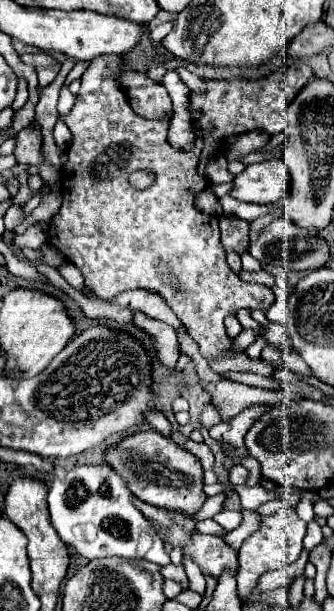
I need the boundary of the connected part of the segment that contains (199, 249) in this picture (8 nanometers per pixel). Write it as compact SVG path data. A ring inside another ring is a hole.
M103 55L103 57L95 57L89 65L89 69L83 73L81 77L81 91L77 95L77 101L73 105L73 109L67 113L67 115L59 115L59 121L63 121L71 133L73 133L73 145L67 149L67 163L63 165L61 169L61 179L63 179L63 203L61 203L61 209L59 213L49 221L49 243L55 245L67 259L69 263L73 263L81 273L83 273L83 279L85 279L85 287L89 287L97 297L101 299L111 299L115 297L117 293L121 291L129 291L129 289L149 289L149 291L155 291L159 293L167 303L169 307L173 309L173 313L187 325L187 331L191 335L191 339L199 345L199 351L201 355L209 361L209 367L217 373L227 373L227 371L239 371L239 373L257 373L257 375L265 375L265 377L273 377L275 371L271 365L265 365L265 361L253 361L249 359L245 353L235 353L231 351L231 339L227 337L225 333L225 325L223 325L223 319L229 315L229 313L235 313L239 311L241 307L251 307L251 309L269 309L273 303L275 303L275 293L263 285L253 285L253 283L245 283L241 281L225 263L225 251L221 247L221 241L219 241L219 227L218 218L212 215L203 215L195 205L193 205L193 199L203 191L207 189L209 181L207 181L207 175L205 175L205 167L207 163L219 155L219 149L221 149L221 143L231 137L231 135L241 135L241 133L247 133L247 131L267 131L269 135L277 135L281 133L285 127L287 127L287 119L283 117L283 109L287 107L287 103L301 91L301 87L313 77L313 71L309 65L301 63L301 65L291 65L291 67L283 67L279 71L273 71L269 73L267 77L261 77L261 79L203 79L203 85L207 87L205 91L191 91L189 95L189 113L191 113L191 123L193 123L193 133L195 133L195 139L193 139L193 147L189 151L183 151L183 149L175 149L169 145L167 141L167 125L169 125L169 119L161 117L161 119L145 119L141 115L137 115L133 109L131 109L131 103L129 103L129 97L125 93L125 89L119 85L119 75L125 71L125 61L123 57L115 57L115 55ZM137 169L149 169L157 175L157 181L153 187L145 189L145 191L137 191L129 185L129 175Z

